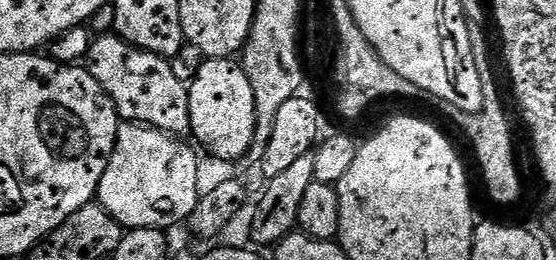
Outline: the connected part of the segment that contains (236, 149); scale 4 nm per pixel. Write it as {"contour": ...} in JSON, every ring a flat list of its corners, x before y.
{"contour":[[211,58,202,63,189,86,192,137,197,137,196,145,202,151,214,154,221,162,246,157,257,137,257,97,251,80,236,61]]}

